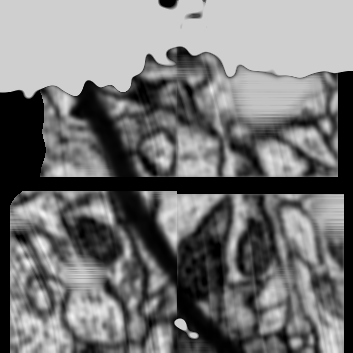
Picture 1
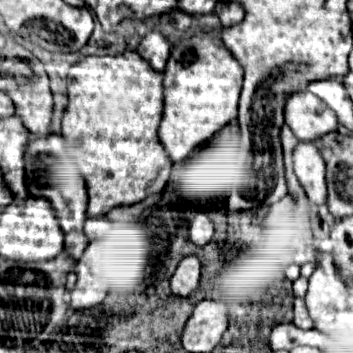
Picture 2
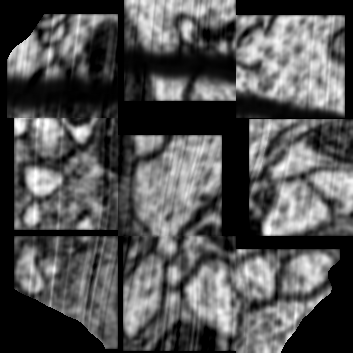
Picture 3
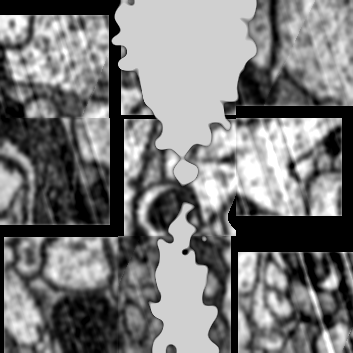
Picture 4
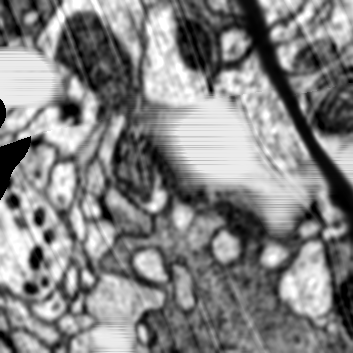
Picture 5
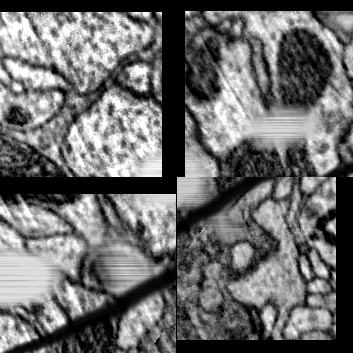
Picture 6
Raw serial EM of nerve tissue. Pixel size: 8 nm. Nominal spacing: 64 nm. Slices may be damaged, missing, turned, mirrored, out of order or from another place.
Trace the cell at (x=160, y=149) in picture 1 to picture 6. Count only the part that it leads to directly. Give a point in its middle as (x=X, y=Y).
(x=135, y=77)

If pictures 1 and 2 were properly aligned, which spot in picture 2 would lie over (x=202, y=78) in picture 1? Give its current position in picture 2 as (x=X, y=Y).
(x=232, y=17)

